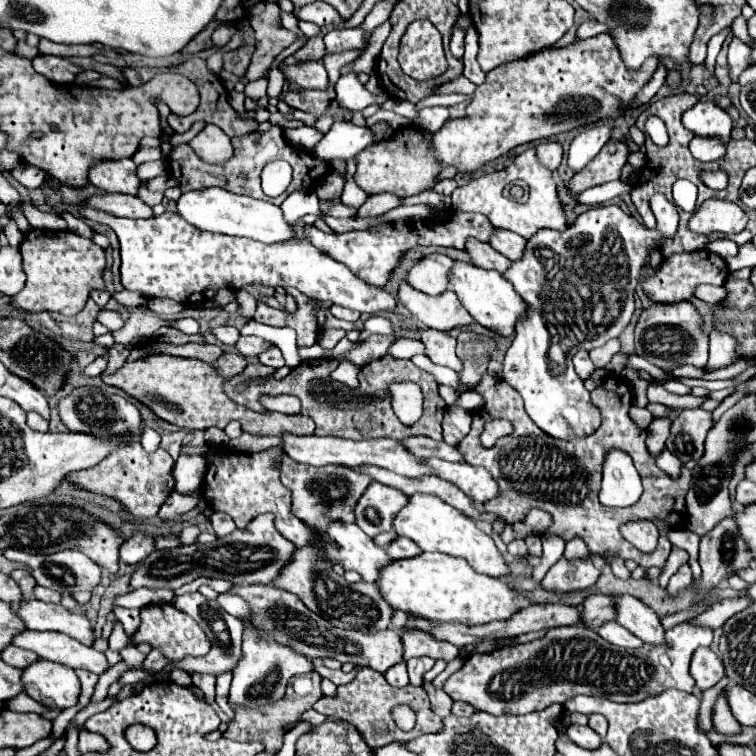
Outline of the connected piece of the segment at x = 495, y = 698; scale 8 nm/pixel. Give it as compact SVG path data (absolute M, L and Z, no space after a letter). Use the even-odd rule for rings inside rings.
M688 623L676 625L666 631L666 643L664 647L652 647L644 643L640 649L626 651L622 647L614 647L606 643L596 631L584 627L584 625L568 625L568 627L556 627L546 633L544 639L514 645L514 647L500 647L490 653L472 653L464 661L462 669L458 669L450 679L444 683L444 691L458 701L470 703L476 711L486 711L492 715L512 713L512 715L526 715L538 709L548 707L550 703L566 703L574 695L594 695L594 697L606 697L616 703L638 703L648 697L660 695L666 689L680 689L686 693L694 691L694 679L688 671L692 653L712 643L712 629L694 627Z

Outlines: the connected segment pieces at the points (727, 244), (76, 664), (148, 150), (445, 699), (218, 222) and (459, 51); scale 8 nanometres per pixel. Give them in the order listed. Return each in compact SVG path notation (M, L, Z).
M716 239L716 241L710 241L706 243L706 249L720 255L720 257L732 257L738 253L738 245L730 239Z
M26 629L26 631L20 631L18 635L14 635L12 645L30 649L38 657L62 663L72 669L88 669L94 673L104 673L108 667L104 653L98 653L96 649L86 647L86 645L78 643L76 639L72 639L64 633L56 633L56 631Z
M142 147L136 151L136 155L132 159L136 165L146 163L146 161L156 161L156 159L162 159L162 149L160 147Z
M424 683L426 691L428 691L428 697L430 697L430 705L432 705L432 711L440 717L446 717L450 715L450 707L452 707L452 699L442 691L442 689L434 689L430 683Z
M208 187L208 189L182 193L182 197L176 201L176 213L202 231L250 237L262 243L278 243L296 235L292 227L284 221L282 211L276 205L268 201L258 201L252 197L234 195L220 187Z
M454 27L454 33L452 33L452 41L450 41L450 51L456 59L460 59L464 55L464 33L460 29Z

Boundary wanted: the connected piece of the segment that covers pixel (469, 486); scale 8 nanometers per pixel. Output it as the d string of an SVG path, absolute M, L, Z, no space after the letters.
M424 459L424 463L434 471L434 475L454 483L476 503L484 503L498 495L498 485L484 467L474 467L468 463L450 463L442 459Z

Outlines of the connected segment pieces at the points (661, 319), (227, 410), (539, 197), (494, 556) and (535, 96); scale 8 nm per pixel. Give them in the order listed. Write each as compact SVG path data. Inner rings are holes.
M654 303L642 311L636 323L636 353L648 359L652 365L672 371L680 365L694 365L704 367L708 361L708 333L704 331L704 317L700 311L690 303Z
M236 353L222 355L216 365L206 365L198 359L174 357L174 355L150 355L136 361L126 361L116 373L102 375L102 381L108 385L116 385L124 389L134 399L148 405L160 419L178 425L182 429L208 429L218 427L224 429L228 421L240 421L242 429L254 435L282 435L284 431L294 435L312 435L314 421L304 415L284 415L276 411L256 413L242 405L230 401L222 389L222 381L226 375L236 375L246 367L246 359Z
M528 149L520 155L516 155L516 159L502 171L486 173L480 179L474 179L474 181L466 183L464 187L456 187L450 195L450 199L452 199L452 209L484 213L494 227L510 229L510 231L522 235L524 239L532 237L540 227L550 227L550 229L564 229L566 227L562 203L558 201L556 183L552 181L552 173L536 161L534 149ZM516 179L526 181L528 187L530 187L530 197L528 197L526 203L516 203L516 201L506 199L502 195L502 189Z
M416 493L416 495L408 497L406 507L402 507L402 511L398 511L398 515L394 519L394 531L398 535L412 539L422 551L440 551L446 555L462 557L478 573L484 573L490 577L502 577L508 573L506 561L500 555L500 551L496 549L492 537L486 535L484 531L480 531L476 527L476 523L472 519L468 519L464 513L446 505L444 501L440 501L434 495Z
M600 33L586 41L574 41L562 49L544 49L532 57L496 67L486 75L486 81L476 87L474 99L466 109L466 117L450 119L438 131L426 131L416 125L396 129L388 141L378 141L356 155L354 181L368 195L392 193L398 197L410 197L432 189L438 181L440 171L450 165L454 165L460 173L474 173L488 161L508 153L522 143L548 139L604 119L618 119L624 115L626 103L632 103L634 95L652 79L656 65L658 59L651 57L651 63L644 63L644 67L640 67L638 71L628 69L622 63L612 37Z

